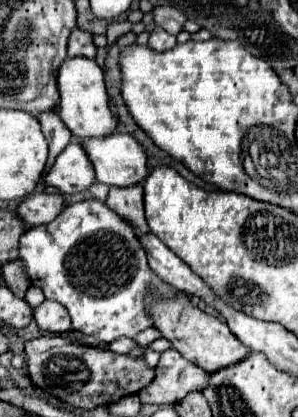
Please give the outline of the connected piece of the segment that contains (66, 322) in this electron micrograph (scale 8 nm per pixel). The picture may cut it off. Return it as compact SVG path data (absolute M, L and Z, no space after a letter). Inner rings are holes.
M44 301L42 305L38 305L34 309L34 321L42 331L48 331L48 333L60 335L60 333L72 331L72 323L66 307L56 301Z

